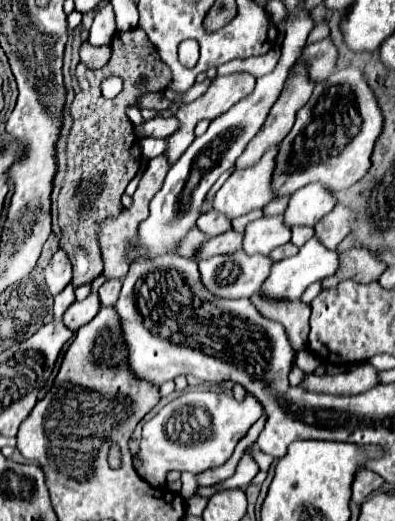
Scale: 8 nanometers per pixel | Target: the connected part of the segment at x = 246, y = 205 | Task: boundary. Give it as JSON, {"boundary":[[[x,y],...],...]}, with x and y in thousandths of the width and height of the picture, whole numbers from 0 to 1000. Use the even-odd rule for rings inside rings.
{"boundary":[[[689,280],[653,315],[597,326],[567,349],[567,357],[542,376],[542,403],[592,422],[648,399],[678,392],[694,372],[684,372],[684,326],[694,326],[694,296],[704,280]]]}

